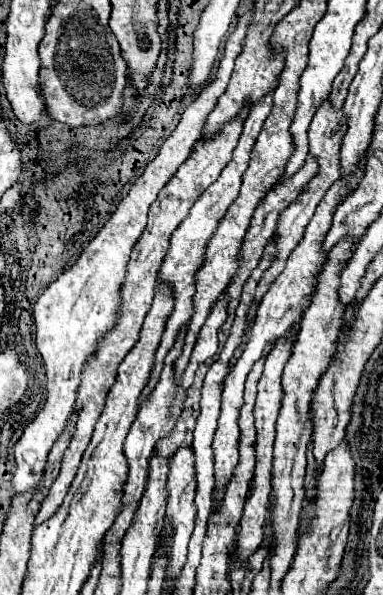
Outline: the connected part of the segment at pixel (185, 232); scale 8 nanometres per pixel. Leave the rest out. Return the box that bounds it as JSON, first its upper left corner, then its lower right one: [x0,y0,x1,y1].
[139,91,273,405]

